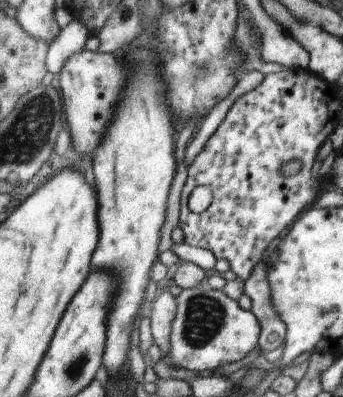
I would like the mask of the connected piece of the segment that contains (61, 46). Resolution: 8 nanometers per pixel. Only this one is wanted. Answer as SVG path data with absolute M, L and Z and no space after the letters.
M78 19L60 28L58 36L49 44L45 62L47 69L58 74L70 56L85 49L84 44L89 36L89 30Z

